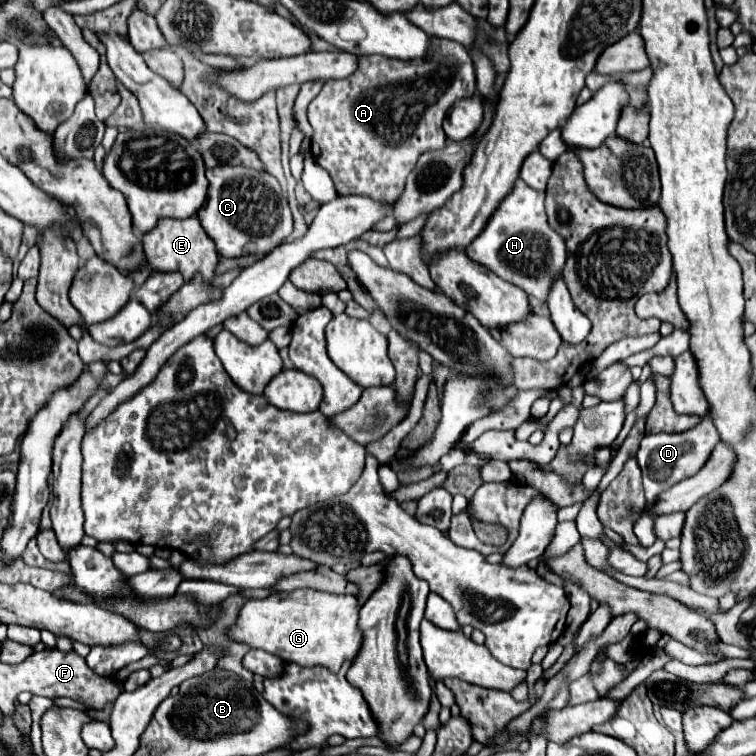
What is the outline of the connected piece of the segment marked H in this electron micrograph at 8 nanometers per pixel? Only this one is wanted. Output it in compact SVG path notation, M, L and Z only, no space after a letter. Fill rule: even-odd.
M517 179L497 211L489 217L485 229L465 247L469 259L485 265L525 293L535 295L539 301L547 299L551 279L561 273L565 265L565 241L549 227L543 201L545 191L537 191L523 183L523 179Z

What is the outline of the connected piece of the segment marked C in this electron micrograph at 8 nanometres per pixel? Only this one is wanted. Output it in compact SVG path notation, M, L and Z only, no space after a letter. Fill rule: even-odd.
M215 167L207 171L209 193L207 203L199 209L199 221L207 235L215 241L219 255L245 257L269 255L293 231L293 217L287 197L279 181L265 173L247 167Z

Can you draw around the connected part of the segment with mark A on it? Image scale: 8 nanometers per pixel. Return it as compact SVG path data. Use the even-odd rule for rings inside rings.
M431 37L431 57L411 61L359 57L355 75L329 79L309 103L313 159L329 171L339 195L371 195L393 203L419 155L445 147L443 119L451 105L473 93L475 67L469 51L451 39Z

